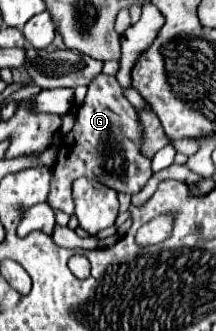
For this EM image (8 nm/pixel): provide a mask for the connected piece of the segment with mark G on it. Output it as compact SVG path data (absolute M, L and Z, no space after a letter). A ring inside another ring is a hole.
M101 73L97 81L89 85L87 97L83 105L77 109L77 117L71 133L63 137L63 143L59 147L53 165L51 191L47 195L47 203L53 209L73 215L71 183L77 177L97 179L107 187L115 189L117 193L127 193L127 195L139 193L149 181L149 177L153 175L149 159L143 159L141 169L137 169L137 161L141 159L139 145L141 145L141 131L139 131L135 107L125 99L117 79Z

